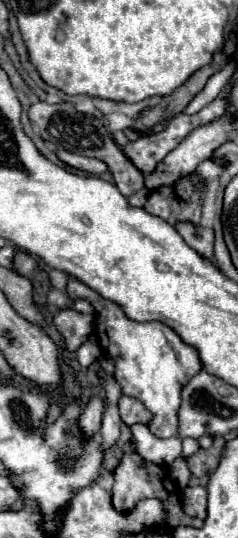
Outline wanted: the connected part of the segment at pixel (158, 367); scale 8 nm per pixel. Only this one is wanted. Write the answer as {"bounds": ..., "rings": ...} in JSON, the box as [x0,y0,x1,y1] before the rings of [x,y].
{"bounds":[66,278,204,438],"rings":[[[78,278],[68,280],[66,292],[72,300],[86,298],[92,302],[96,316],[96,336],[100,346],[116,362],[114,372],[116,382],[122,386],[124,394],[142,400],[144,406],[154,414],[154,420],[148,426],[150,432],[156,438],[176,436],[182,386],[204,368],[198,350],[190,344],[184,344],[184,340],[180,340],[180,336],[166,324],[158,324],[156,320],[154,322],[130,320],[118,304],[102,298],[96,290],[86,286]]]}

